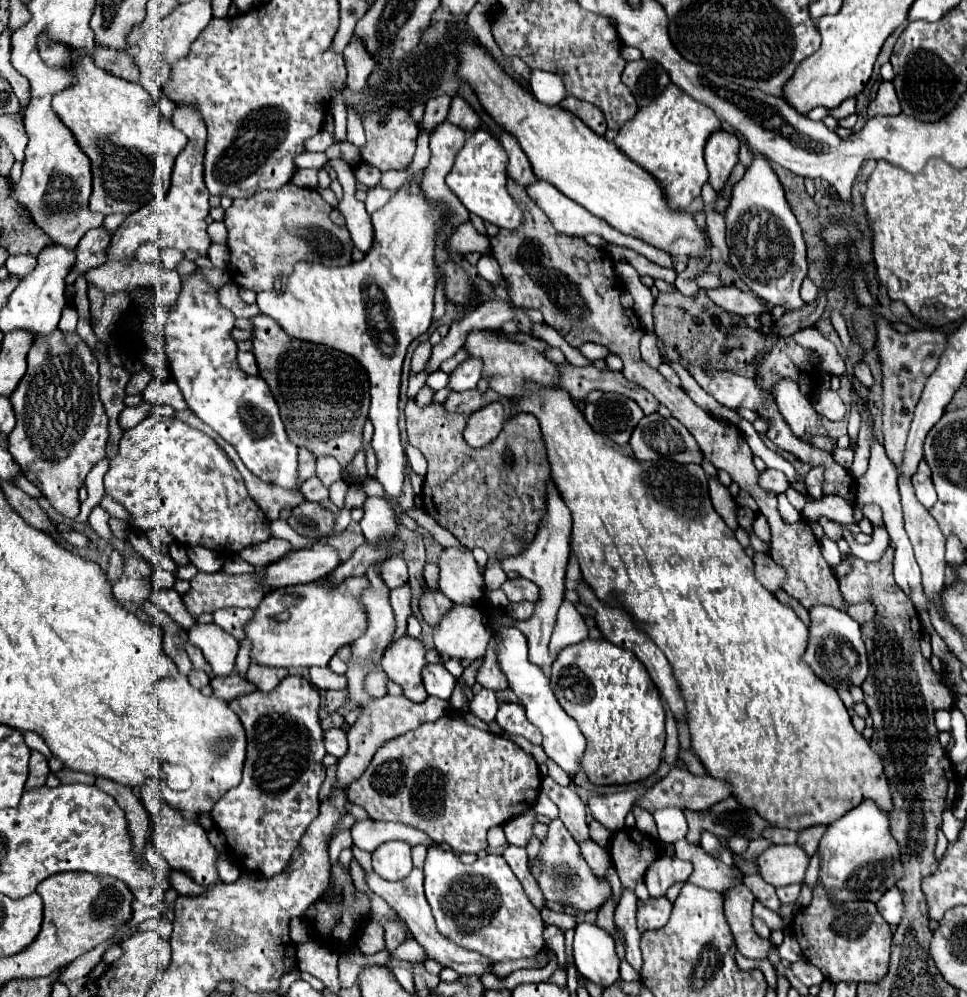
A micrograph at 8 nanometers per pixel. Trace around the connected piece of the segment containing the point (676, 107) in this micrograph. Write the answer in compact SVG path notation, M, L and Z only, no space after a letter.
M671 82L665 86L659 98L639 108L635 118L631 118L631 122L619 130L615 144L659 180L671 208L687 210L691 200L701 194L701 186L709 180L703 148L709 136L717 130L721 130L721 120L715 116L715 112L703 102L693 100Z

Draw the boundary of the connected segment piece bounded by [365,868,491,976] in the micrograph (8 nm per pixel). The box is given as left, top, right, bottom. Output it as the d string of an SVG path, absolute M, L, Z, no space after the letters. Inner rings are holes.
M413 868L411 874L403 880L397 880L397 882L389 882L389 880L383 880L379 878L379 874L375 874L373 870L367 872L365 870L365 882L369 886L371 892L375 892L377 896L381 896L409 926L409 930L413 932L413 938L425 948L427 956L431 956L433 960L437 960L439 964L447 966L447 968L453 968L455 972L459 972L459 976L465 976L465 974L475 974L475 976L481 976L485 972L491 972L489 970L489 964L487 958L483 958L481 954L473 952L473 950L465 950L465 948L459 948L455 946L453 942L447 942L435 928L435 920L433 920L433 914L431 914L431 908L425 900L425 892L423 892L423 870L419 868Z

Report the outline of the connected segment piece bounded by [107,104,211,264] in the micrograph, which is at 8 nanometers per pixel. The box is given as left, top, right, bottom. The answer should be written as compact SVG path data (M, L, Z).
M177 104L175 108L175 114L173 114L173 124L189 138L185 150L179 154L179 158L175 160L175 166L173 166L173 180L171 180L171 190L165 198L157 198L153 202L149 202L147 206L139 208L135 214L127 216L125 222L119 226L119 230L113 234L111 238L111 244L107 248L107 260L109 262L115 262L115 260L121 260L121 262L131 262L135 258L135 252L139 246L147 244L147 242L155 242L159 248L177 248L181 252L187 252L187 250L195 250L199 252L199 256L207 256L207 250L211 246L211 240L207 236L207 222L205 218L209 216L209 194L207 194L207 188L205 188L205 182L203 182L203 154L205 154L205 140L207 140L207 126L203 122L203 116L199 114L199 110L195 106L185 106L185 104Z

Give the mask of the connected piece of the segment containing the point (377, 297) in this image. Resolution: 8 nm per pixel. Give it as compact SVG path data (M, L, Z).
M411 176L393 196L391 200L377 210L371 220L375 228L375 240L373 248L365 254L361 262L351 262L341 268L327 268L323 264L313 264L313 262L299 262L293 266L293 272L287 276L285 286L281 290L269 290L269 292L259 292L257 294L257 306L263 314L279 322L291 338L331 346L335 350L341 350L345 354L351 354L357 358L371 382L371 410L369 410L369 420L373 422L375 434L373 434L373 450L377 456L377 472L375 480L383 484L385 492L389 498L367 498L365 500L365 516L359 522L365 542L383 548L387 556L399 556L405 550L405 540L399 534L399 524L397 524L397 512L393 510L393 500L397 502L401 492L403 492L403 480L405 480L405 452L401 446L401 436L399 436L399 388L401 388L401 366L403 358L407 352L407 346L425 334L433 322L433 296L435 296L435 286L437 286L437 262L435 262L435 246L437 246L437 234L441 228L447 226L449 222L449 206L437 200L429 200L421 186L419 192L411 192L415 182L415 176Z

